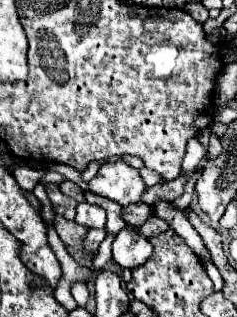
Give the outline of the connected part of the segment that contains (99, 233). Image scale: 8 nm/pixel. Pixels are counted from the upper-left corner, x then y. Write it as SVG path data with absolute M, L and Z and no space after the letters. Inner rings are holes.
M103 228L103 230L89 230L89 232L87 232L83 244L85 244L85 252L87 252L89 260L97 254L97 248L99 248L99 244L101 244L105 238L107 238L107 230L105 230L105 228Z

